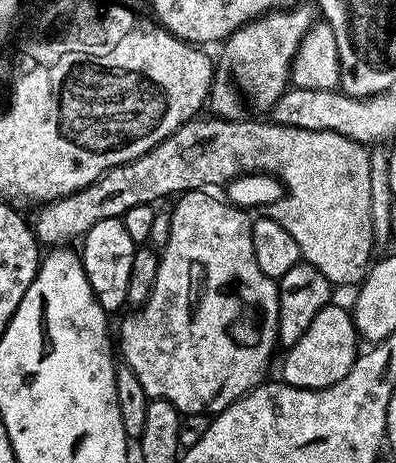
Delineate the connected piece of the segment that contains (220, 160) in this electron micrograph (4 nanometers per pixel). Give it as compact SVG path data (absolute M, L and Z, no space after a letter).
M195 117L187 121L178 129L178 131L170 134L160 144L156 144L154 148L151 148L149 152L144 153L138 159L128 161L126 164L120 164L118 167L110 168L99 177L94 184L88 185L87 188L81 189L79 193L72 194L70 197L62 197L57 201L47 202L43 206L44 209L37 215L36 221L34 220L34 232L36 234L36 240L41 246L44 247L60 247L71 237L76 239L81 238L87 233L90 226L96 222L100 222L104 218L121 218L130 207L146 204L155 204L156 200L164 198L168 195L179 195L183 192L199 192L203 189L211 189L214 185L225 186L230 182L234 175L245 172L246 170L260 170L267 174L271 174L278 178L285 187L285 195L274 204L265 206L262 211L267 217L275 219L276 222L282 227L285 227L286 231L289 231L293 236L294 241L298 243L301 258L309 265L319 271L319 273L327 278L333 286L340 287L340 285L347 285L352 287L356 285L356 276L365 276L365 269L371 264L373 260L372 251L374 249L374 229L372 227L372 204L374 204L374 198L372 196L372 161L369 150L346 135L337 134L332 131L312 131L306 130L297 125L283 125L281 129L276 129L276 122L271 122L270 126L262 127L262 119L245 119L242 121L222 121L219 118Z

